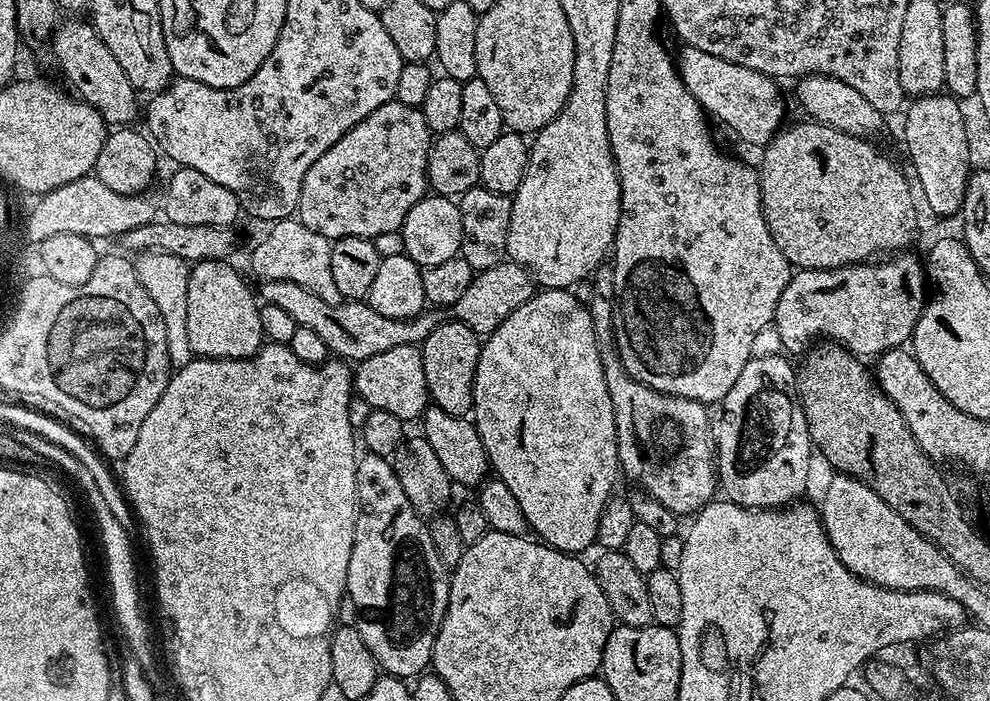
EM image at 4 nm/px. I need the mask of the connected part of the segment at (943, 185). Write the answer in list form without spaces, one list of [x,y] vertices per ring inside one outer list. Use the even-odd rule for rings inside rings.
[[[951,94],[923,95],[915,97],[903,113],[904,144],[916,171],[919,195],[921,192],[929,210],[940,216],[952,216],[955,212],[957,215],[963,209],[970,175],[968,159],[972,152],[968,149],[968,128],[964,125],[960,104],[961,101]]]

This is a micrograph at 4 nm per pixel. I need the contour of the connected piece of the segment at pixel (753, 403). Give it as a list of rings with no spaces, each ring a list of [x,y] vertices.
[[[753,355],[746,366],[742,366],[738,382],[730,386],[730,394],[726,394],[720,401],[720,417],[714,420],[718,484],[727,499],[734,504],[741,504],[743,508],[782,508],[799,501],[803,497],[800,495],[808,488],[808,471],[812,468],[814,445],[804,412],[790,391],[797,369],[788,361],[791,359],[787,355],[779,355]]]

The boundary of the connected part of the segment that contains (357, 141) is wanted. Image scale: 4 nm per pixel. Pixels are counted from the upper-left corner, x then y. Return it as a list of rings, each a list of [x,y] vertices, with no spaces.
[[[393,99],[378,110],[366,114],[358,126],[354,126],[310,170],[306,170],[306,178],[302,178],[302,194],[298,218],[310,230],[327,236],[329,240],[341,240],[347,236],[363,236],[374,238],[378,234],[398,232],[406,214],[410,214],[410,206],[414,206],[429,191],[428,187],[428,155],[432,149],[434,133],[426,126],[426,118],[419,108],[406,106]]]

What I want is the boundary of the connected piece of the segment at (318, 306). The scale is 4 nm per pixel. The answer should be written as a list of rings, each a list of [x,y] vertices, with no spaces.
[[[265,280],[259,285],[258,296],[270,306],[278,306],[278,310],[286,310],[290,318],[294,318],[297,326],[306,330],[314,330],[322,342],[326,342],[329,353],[345,362],[359,362],[366,358],[374,358],[374,354],[382,354],[393,346],[414,344],[423,345],[424,339],[441,323],[439,311],[425,310],[412,320],[402,318],[386,318],[386,314],[378,314],[366,302],[350,300],[339,304],[327,304],[310,290],[298,286],[298,282],[285,280]]]

